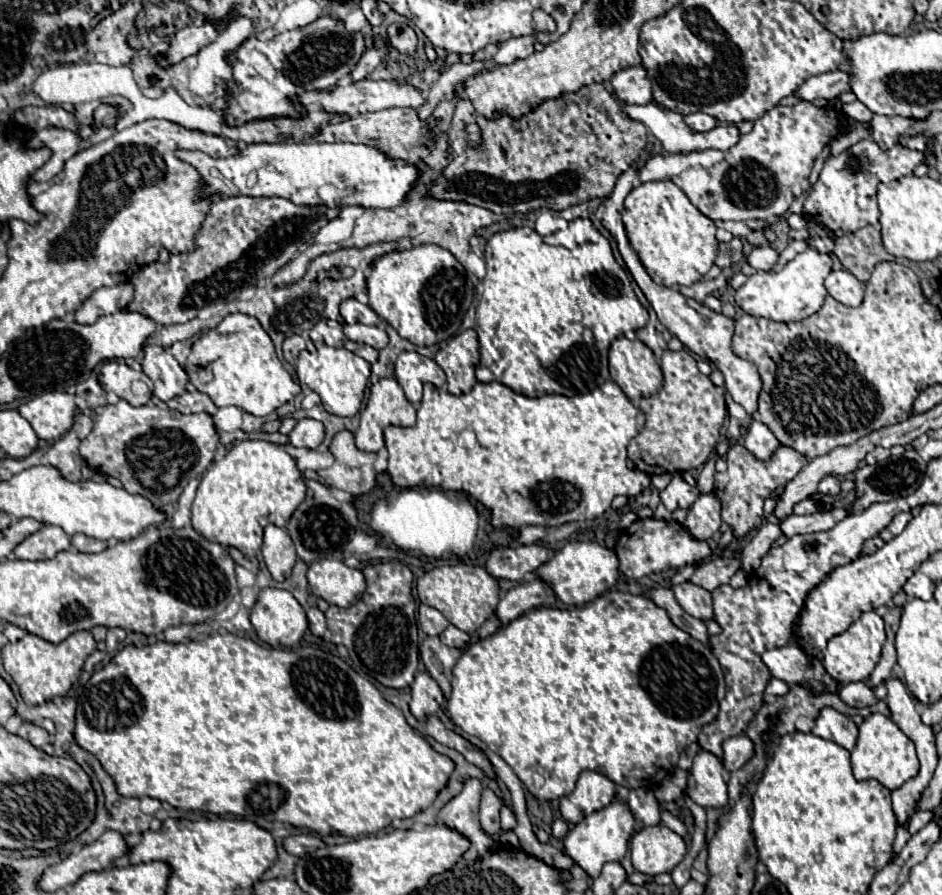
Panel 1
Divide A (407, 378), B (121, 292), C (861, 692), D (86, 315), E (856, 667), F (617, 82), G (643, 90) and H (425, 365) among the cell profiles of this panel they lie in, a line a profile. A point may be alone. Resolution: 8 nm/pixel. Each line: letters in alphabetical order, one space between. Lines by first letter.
A H
B D
C
E
F G

